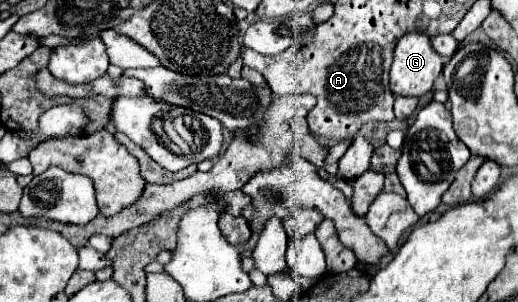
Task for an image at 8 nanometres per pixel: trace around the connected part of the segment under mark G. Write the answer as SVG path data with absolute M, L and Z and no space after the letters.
M421 32L405 34L395 48L389 86L397 96L423 96L443 70L441 56L433 50L431 38Z

